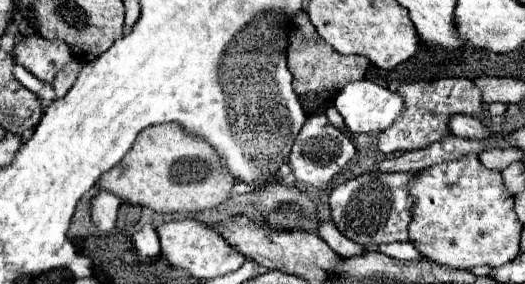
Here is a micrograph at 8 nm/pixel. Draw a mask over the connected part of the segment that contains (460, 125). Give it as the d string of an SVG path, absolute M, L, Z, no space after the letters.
M454 114L448 120L448 128L454 136L460 138L488 138L488 136L498 136L494 132L490 132L486 126L480 124L480 120L476 120L474 116L466 116L466 114Z

